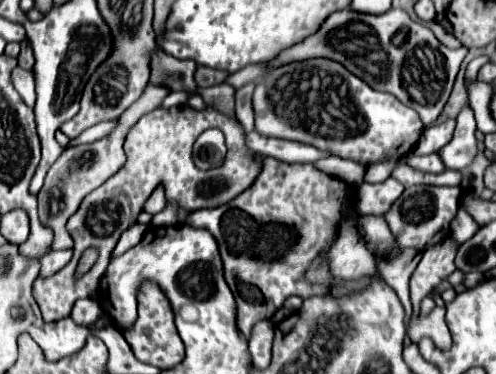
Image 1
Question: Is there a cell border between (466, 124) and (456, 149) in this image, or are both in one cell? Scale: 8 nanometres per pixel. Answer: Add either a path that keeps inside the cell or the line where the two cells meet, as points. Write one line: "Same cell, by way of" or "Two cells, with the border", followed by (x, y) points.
Same cell, by way of (468, 138)

